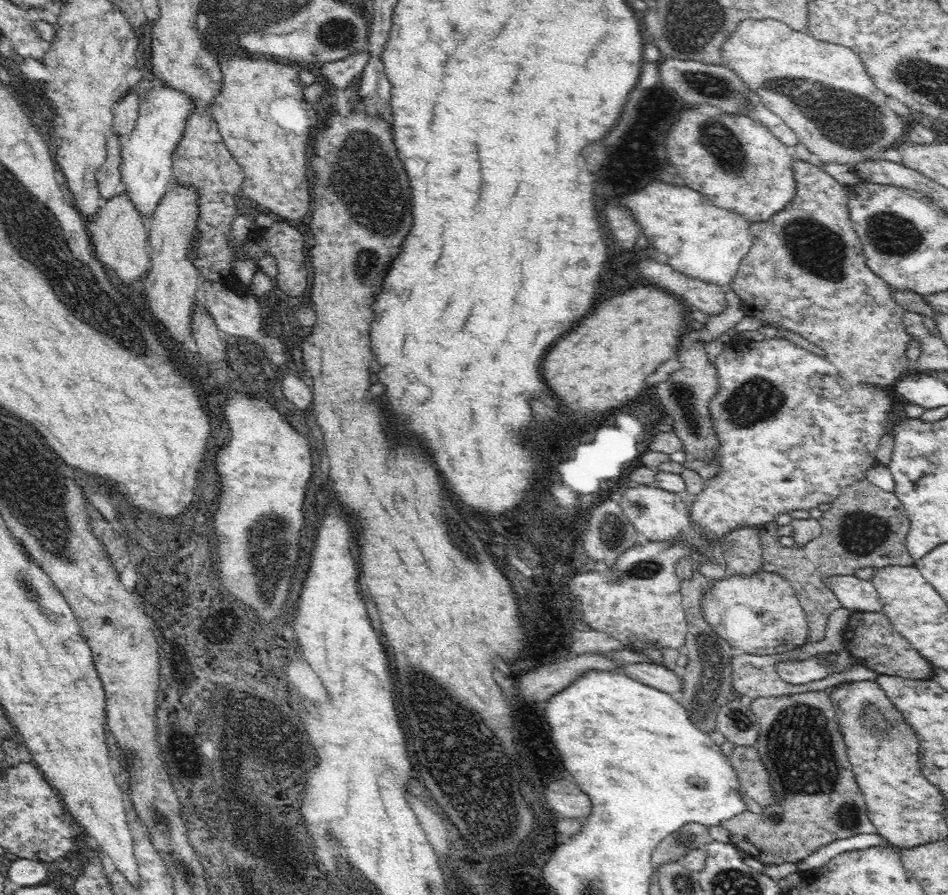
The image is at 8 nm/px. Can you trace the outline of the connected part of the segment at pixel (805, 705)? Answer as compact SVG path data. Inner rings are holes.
M808 690L803 694L778 699L760 698L753 701L751 711L758 717L759 736L756 749L767 769L771 789L775 797L772 804L763 806L762 813L744 811L732 819L722 820L722 827L731 834L731 842L742 852L769 864L798 864L819 846L834 840L852 838L856 834L877 834L877 828L867 815L863 792L858 786L852 765L847 759L847 746L840 739L838 716L830 693L822 690Z

